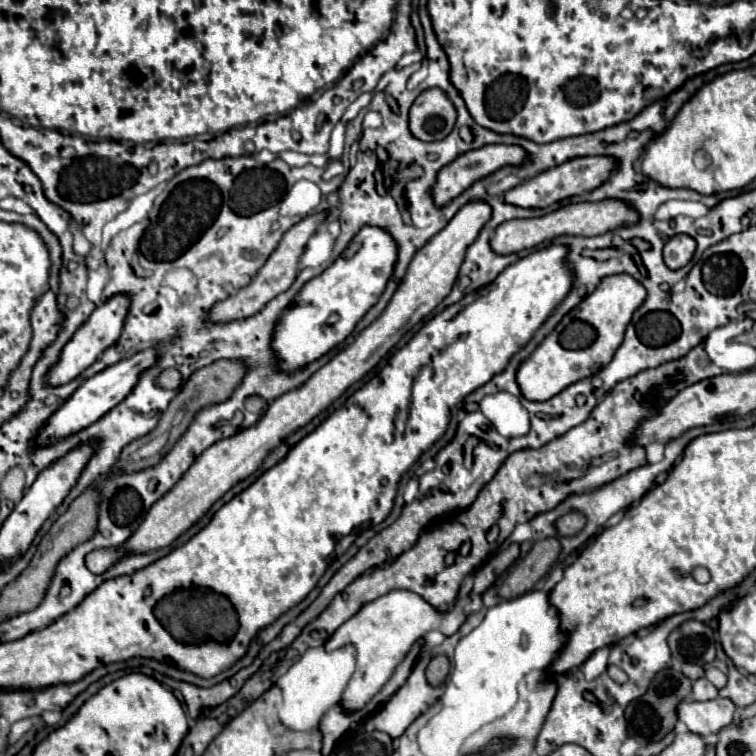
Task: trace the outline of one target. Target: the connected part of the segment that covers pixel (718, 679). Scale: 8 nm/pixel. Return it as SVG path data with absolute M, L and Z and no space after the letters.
M707 668L707 670L705 670L705 678L707 678L713 686L717 686L717 688L723 688L723 686L727 684L727 676L725 676L721 670L717 670L717 668Z

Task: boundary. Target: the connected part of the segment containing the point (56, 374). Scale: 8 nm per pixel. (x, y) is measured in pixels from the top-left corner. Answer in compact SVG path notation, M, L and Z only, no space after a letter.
M115 294L111 298L107 298L103 304L99 304L93 314L89 316L89 320L73 334L73 338L67 342L67 346L63 348L61 352L61 358L59 362L49 370L47 374L47 382L51 386L61 386L61 384L67 384L71 382L73 378L77 378L85 368L89 368L109 346L113 346L119 336L121 336L121 330L123 330L123 324L125 324L125 318L127 318L127 312L129 312L129 296L127 294Z

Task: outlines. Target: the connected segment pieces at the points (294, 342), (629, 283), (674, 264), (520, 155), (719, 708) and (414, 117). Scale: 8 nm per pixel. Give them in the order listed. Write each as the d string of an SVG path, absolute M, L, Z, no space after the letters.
M363 226L355 242L361 242L361 248L353 256L341 254L325 272L309 280L283 312L273 338L273 350L281 370L293 372L341 344L383 294L397 264L397 244L391 234L379 226Z
M613 274L601 280L597 290L573 308L559 326L519 366L517 384L527 400L549 400L569 384L593 376L607 366L623 342L633 312L643 304L647 290L629 274Z
M675 234L675 236L665 244L665 250L663 250L665 264L667 264L671 270L683 268L683 266L693 258L695 246L697 246L695 240L689 238L687 234Z
M489 144L489 146L483 146L479 150L471 150L471 152L465 152L461 154L455 162L451 162L449 166L445 166L439 176L437 176L437 184L433 186L433 200L437 206L445 206L449 204L455 196L459 196L461 192L465 192L473 182L497 172L499 168L503 166L521 166L529 160L529 154L525 152L525 148L521 146L507 146L507 144Z
M715 698L707 702L683 700L677 706L677 718L689 728L689 732L707 736L717 734L721 728L733 722L735 704L727 698Z
M429 88L417 96L409 112L409 128L415 138L443 140L455 126L455 106L441 88Z

